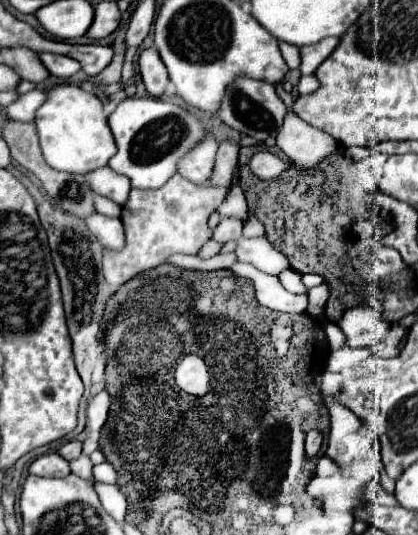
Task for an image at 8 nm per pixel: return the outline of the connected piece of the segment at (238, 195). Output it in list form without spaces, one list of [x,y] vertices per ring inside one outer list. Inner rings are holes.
[[[237,167],[237,179],[233,183],[233,187],[229,189],[229,193],[225,195],[225,201],[219,207],[221,215],[237,215],[243,221],[249,217],[249,209],[245,203],[245,195],[241,191],[241,177],[239,177],[239,167]]]

